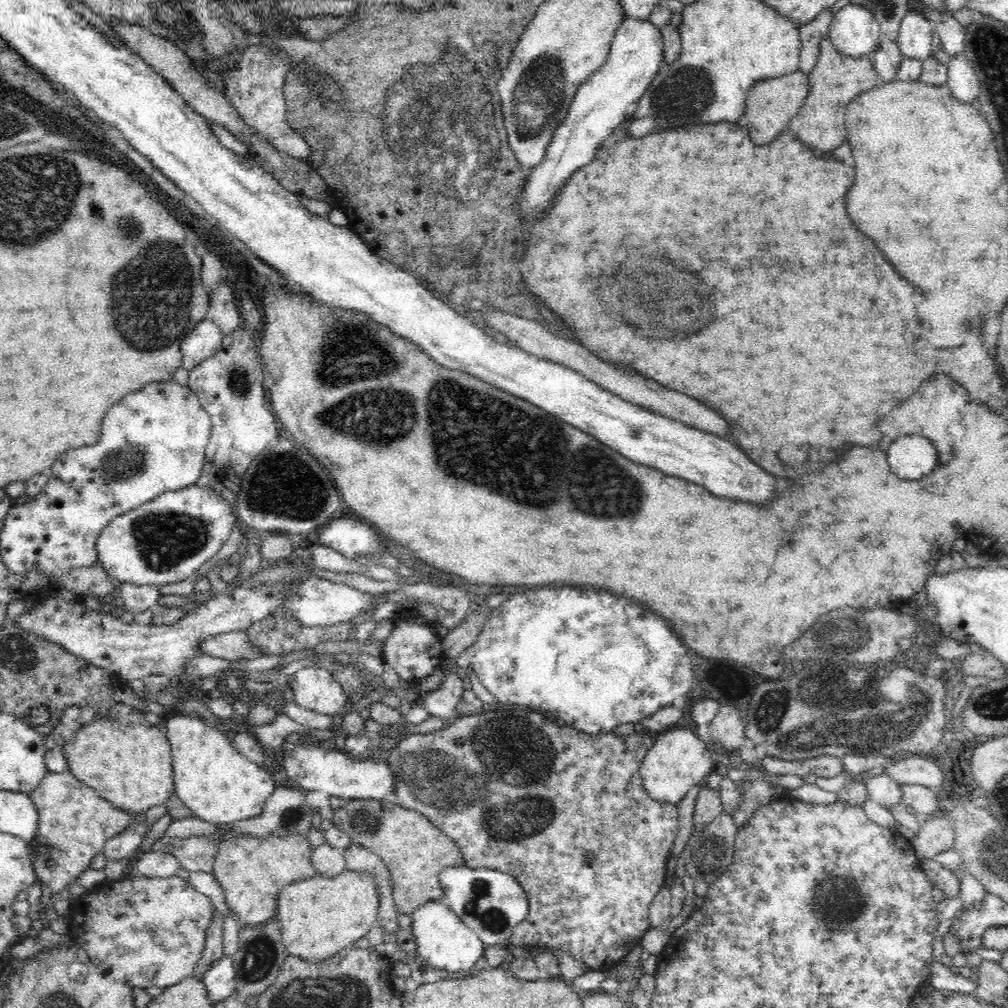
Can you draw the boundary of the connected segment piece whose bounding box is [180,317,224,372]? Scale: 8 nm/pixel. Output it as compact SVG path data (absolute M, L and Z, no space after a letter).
M210 317L200 320L180 344L183 368L190 372L202 360L212 358L218 352L223 340L223 332L220 331L218 325Z

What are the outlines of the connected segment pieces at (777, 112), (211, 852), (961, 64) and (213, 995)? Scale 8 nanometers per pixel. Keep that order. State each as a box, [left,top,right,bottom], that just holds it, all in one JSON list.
[[746,70,809,144],[164,836,219,872],[948,54,980,104],[203,956,236,1002]]

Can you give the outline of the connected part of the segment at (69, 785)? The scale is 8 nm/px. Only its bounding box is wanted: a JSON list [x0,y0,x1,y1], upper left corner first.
[28,770,133,894]

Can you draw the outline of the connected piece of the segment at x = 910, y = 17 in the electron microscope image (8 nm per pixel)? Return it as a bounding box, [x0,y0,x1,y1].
[896,12,933,60]

